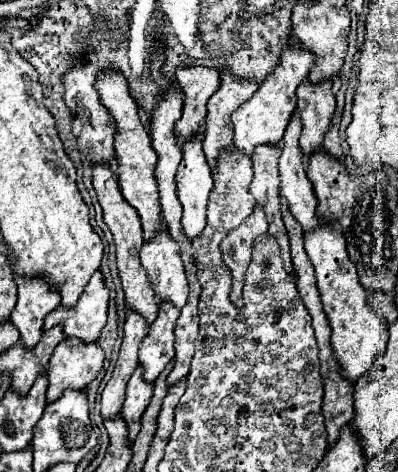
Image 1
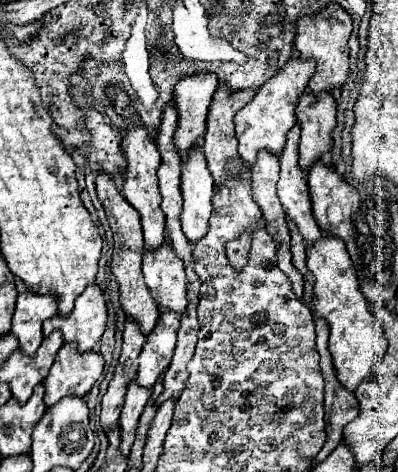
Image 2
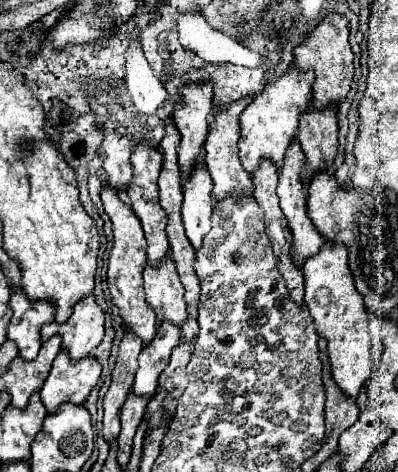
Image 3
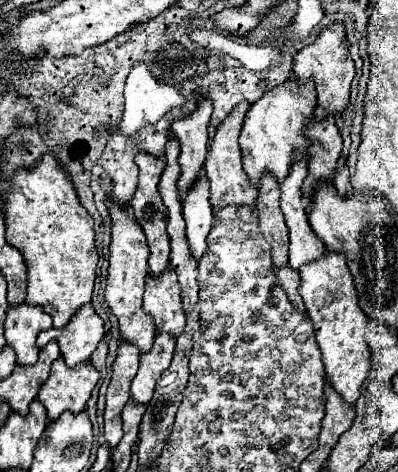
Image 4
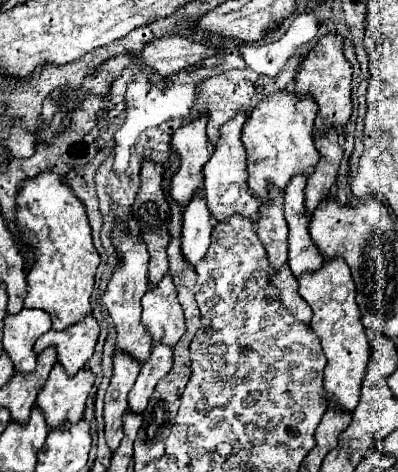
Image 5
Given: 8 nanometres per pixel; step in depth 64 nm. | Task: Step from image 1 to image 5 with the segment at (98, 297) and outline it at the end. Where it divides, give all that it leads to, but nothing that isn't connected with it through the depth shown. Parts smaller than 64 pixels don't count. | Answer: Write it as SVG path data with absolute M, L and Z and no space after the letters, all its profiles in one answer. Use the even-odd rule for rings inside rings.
M88 314L84 322L74 324L72 328L66 328L62 332L48 330L44 336L36 340L34 352L42 354L44 348L54 346L58 352L58 362L64 366L68 376L74 376L82 368L86 368L88 360L92 358L98 334L100 334L100 326L94 320L94 316Z

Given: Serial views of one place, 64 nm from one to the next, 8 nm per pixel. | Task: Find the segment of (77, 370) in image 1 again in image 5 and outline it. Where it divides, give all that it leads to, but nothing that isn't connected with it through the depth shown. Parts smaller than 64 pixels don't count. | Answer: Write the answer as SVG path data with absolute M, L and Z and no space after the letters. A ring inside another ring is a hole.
M60 364L50 372L50 380L38 394L36 406L42 410L46 424L52 430L64 428L66 424L78 424L84 416L86 398L94 384L94 374L82 370L76 376L68 376Z

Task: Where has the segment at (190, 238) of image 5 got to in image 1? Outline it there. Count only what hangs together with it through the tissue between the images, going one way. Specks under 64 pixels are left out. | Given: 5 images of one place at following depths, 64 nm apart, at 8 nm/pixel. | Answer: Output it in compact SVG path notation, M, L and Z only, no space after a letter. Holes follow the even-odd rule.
M204 134L184 144L182 148L184 158L176 172L178 198L184 206L182 226L188 238L196 238L206 228L208 196L212 190L212 172L202 152L202 140L204 140Z

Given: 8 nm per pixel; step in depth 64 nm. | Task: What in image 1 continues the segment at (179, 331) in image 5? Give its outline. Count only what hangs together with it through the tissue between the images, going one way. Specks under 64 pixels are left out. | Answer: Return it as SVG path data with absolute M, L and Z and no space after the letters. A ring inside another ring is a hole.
M166 228L152 242L144 242L140 252L142 268L148 274L152 290L160 302L172 302L182 308L188 300L188 280L176 248L176 242L168 238Z

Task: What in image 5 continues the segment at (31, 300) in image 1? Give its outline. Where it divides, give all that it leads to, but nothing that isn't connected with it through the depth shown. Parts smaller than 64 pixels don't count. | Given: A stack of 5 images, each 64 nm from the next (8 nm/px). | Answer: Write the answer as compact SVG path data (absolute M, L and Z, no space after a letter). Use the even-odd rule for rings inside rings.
M28 310L4 318L4 352L14 362L16 372L36 370L34 342L50 330L50 316L44 310Z

